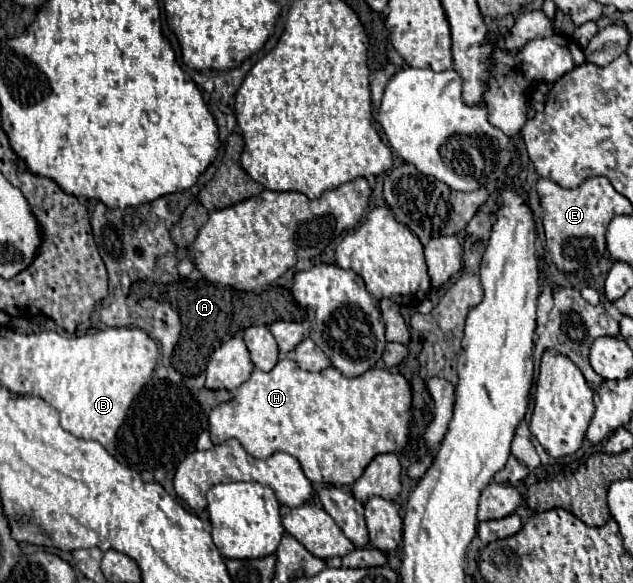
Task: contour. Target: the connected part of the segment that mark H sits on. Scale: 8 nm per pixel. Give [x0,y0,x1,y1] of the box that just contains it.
[208,358,410,486]

